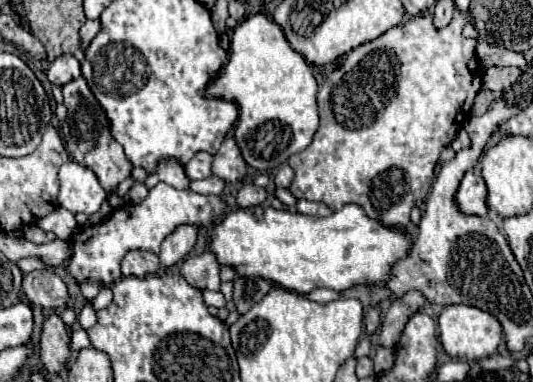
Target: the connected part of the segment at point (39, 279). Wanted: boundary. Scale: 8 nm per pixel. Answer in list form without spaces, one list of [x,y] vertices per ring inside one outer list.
[[[35,270],[23,276],[25,298],[41,308],[59,308],[69,300],[65,282],[51,270]]]

